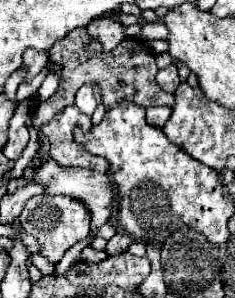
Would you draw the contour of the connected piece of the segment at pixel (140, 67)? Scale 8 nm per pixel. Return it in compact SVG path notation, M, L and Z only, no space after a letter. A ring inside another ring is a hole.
M76 28L69 32L69 36L65 36L63 40L57 40L53 44L53 48L49 50L49 56L53 62L59 62L63 66L61 72L61 84L59 90L47 100L41 102L37 106L35 112L35 120L33 126L39 130L41 124L49 122L61 108L73 104L73 98L77 94L77 90L87 84L93 82L101 88L103 94L103 102L105 108L113 108L113 104L121 102L121 100L129 100L129 102L137 102L143 108L149 106L173 106L173 94L165 94L157 82L155 82L155 74L157 74L157 66L155 66L155 54L149 50L149 46L145 44L143 38L125 38L117 50L107 53L98 53L89 51L85 48L91 40L87 34L86 28Z

